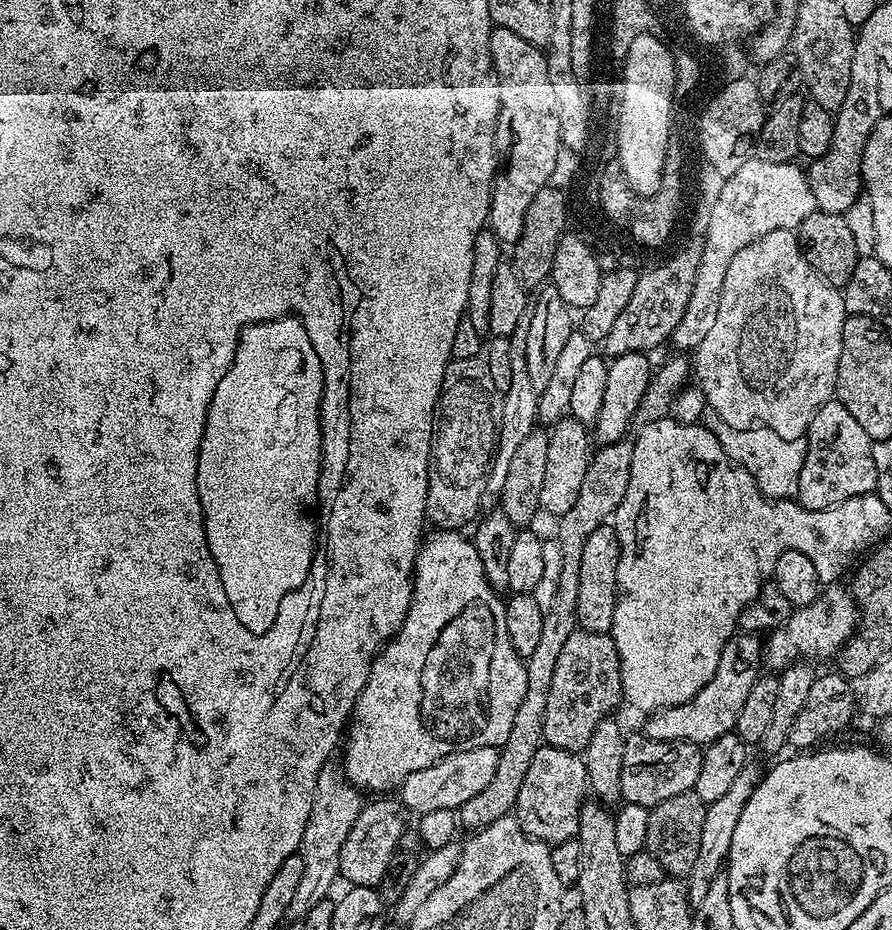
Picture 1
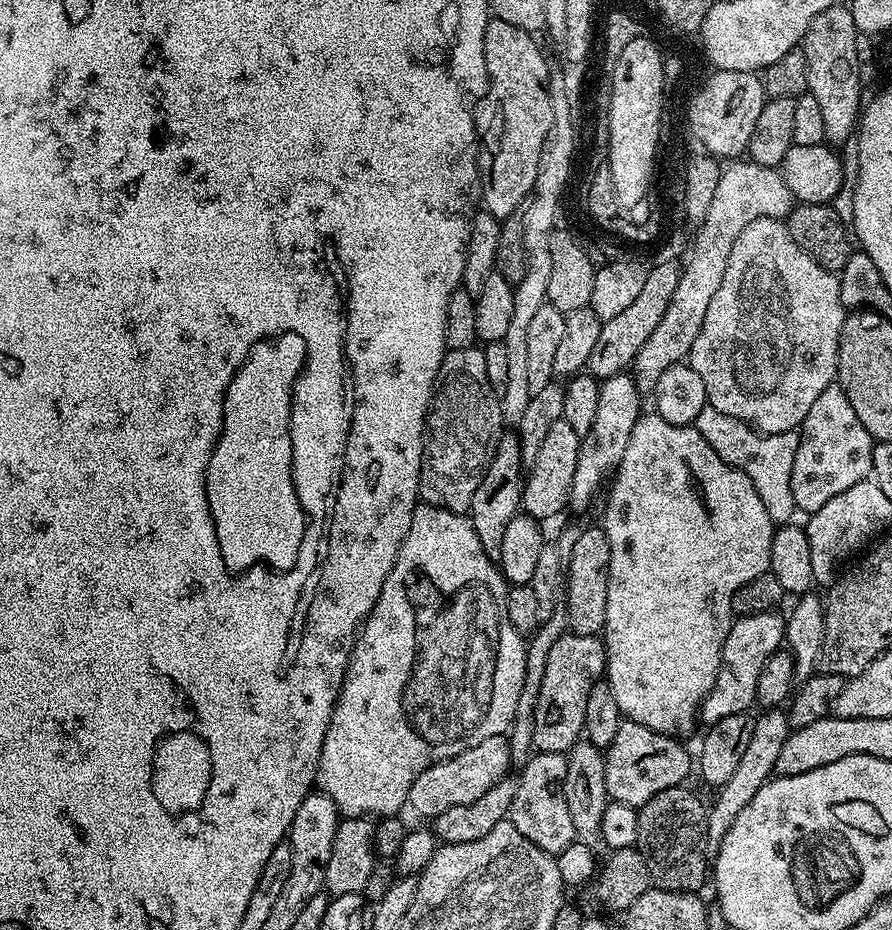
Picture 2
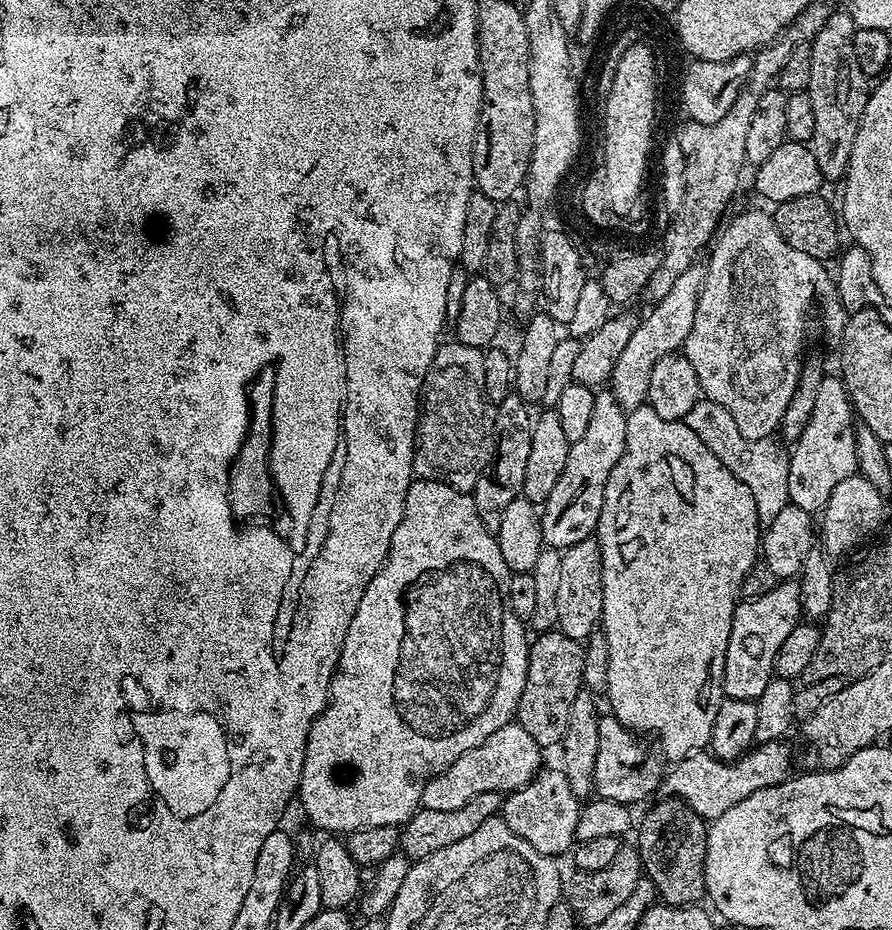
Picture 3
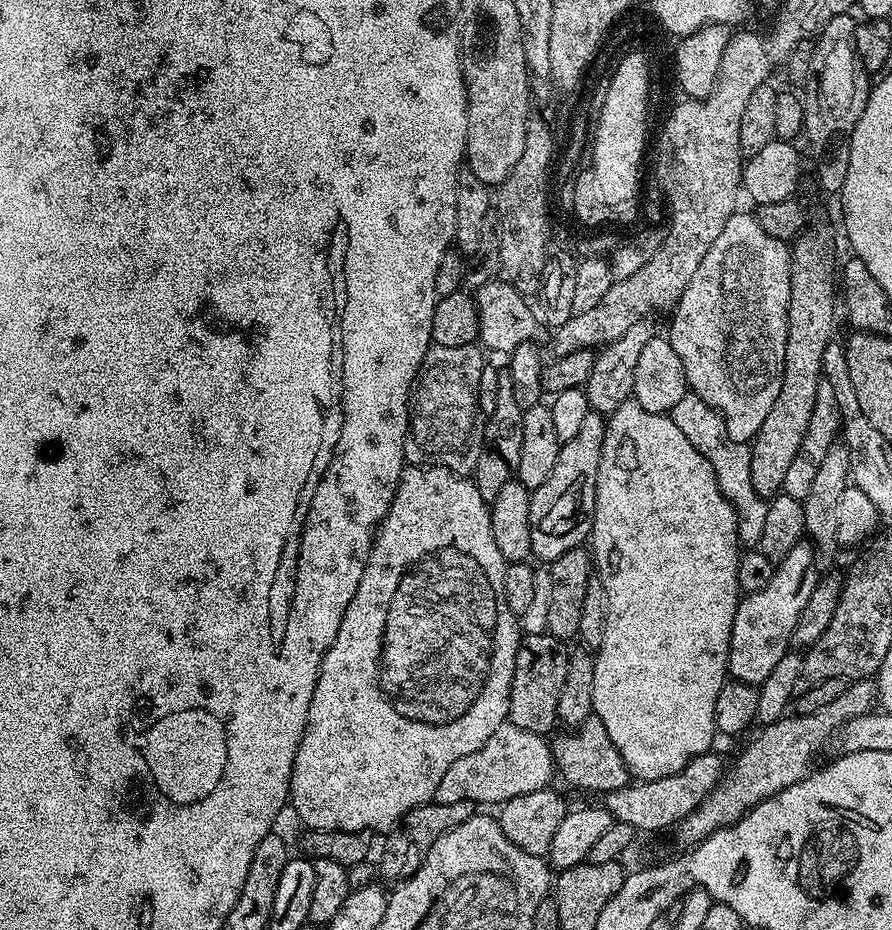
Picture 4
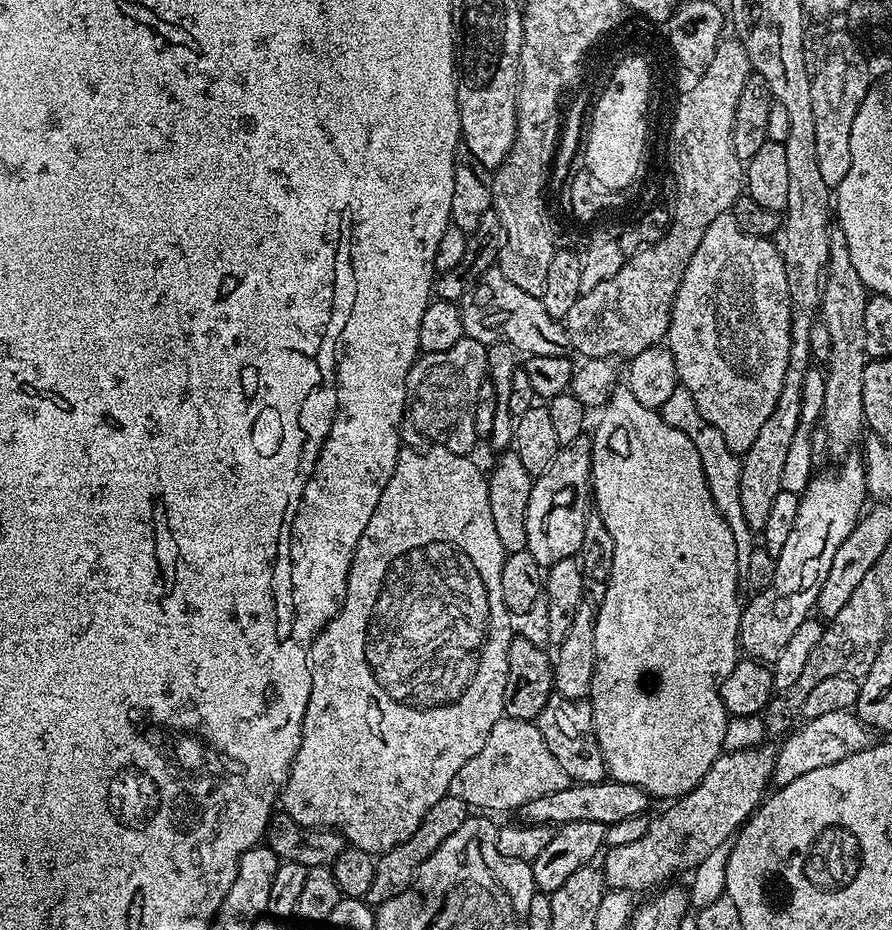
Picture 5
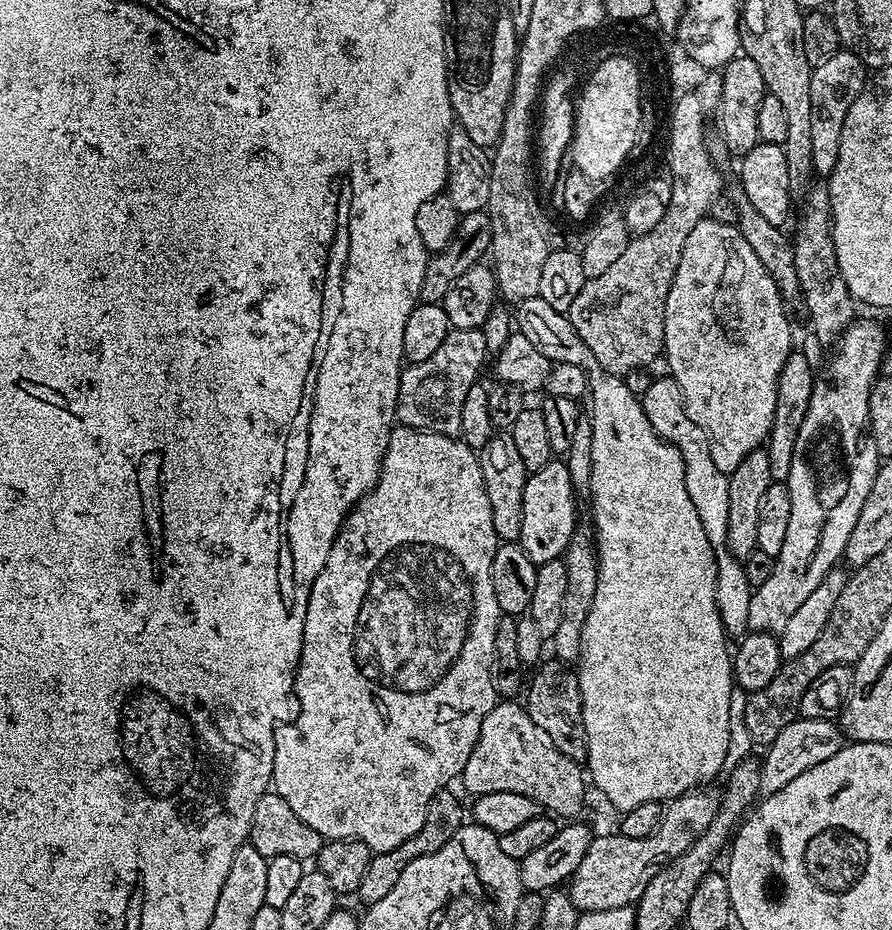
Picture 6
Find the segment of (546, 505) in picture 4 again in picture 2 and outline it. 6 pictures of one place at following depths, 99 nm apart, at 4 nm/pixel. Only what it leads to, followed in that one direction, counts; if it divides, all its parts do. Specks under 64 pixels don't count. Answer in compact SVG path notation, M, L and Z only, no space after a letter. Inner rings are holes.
M627 371L600 381L594 426L590 426L588 433L581 439L578 466L574 466L574 482L570 482L568 508L571 511L580 512L583 508L591 506L596 491L600 487L601 489L605 487L610 473L619 464L622 454L626 454L626 445L629 444L630 434L634 431L634 422L638 422L642 415L640 400L642 396L638 386ZM604 479L606 479L605 484Z

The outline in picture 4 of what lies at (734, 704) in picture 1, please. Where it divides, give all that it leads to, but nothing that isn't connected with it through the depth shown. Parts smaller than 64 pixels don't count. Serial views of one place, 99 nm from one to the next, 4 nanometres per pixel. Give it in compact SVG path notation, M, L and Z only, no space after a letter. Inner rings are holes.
M801 542L790 550L776 564L774 578L770 578L766 590L747 593L736 605L734 614L734 626L730 634L730 650L728 651L728 676L733 681L741 684L759 686L766 678L770 678L774 666L782 662L782 658L789 651L792 644L794 626L798 626L798 614L802 614L802 609L806 607L806 602L810 602L810 594L814 594L816 581L818 579L818 557L815 547L811 543Z

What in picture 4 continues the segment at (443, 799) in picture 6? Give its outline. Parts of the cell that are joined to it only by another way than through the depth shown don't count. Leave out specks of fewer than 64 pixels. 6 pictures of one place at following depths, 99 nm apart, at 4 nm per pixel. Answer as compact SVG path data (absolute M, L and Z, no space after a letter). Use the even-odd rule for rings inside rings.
M459 800L458 802L446 802L445 804L423 804L410 814L406 814L404 819L387 833L388 841L384 844L384 853L378 859L378 872L385 881L403 882L409 880L422 866L426 854L430 854L430 846L438 842L438 838L443 832L454 830L454 826L462 826L470 817L477 815L477 805L470 800Z

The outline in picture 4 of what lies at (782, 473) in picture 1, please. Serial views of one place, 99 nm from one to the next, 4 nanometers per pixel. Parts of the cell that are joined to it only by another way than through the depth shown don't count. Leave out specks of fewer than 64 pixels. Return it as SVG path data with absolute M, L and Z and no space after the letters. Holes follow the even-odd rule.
M691 390L679 399L670 415L674 426L678 426L678 430L682 430L686 438L690 438L694 450L698 450L698 454L702 454L710 462L718 486L736 511L741 545L748 550L755 549L766 526L768 500L760 496L758 490L754 490L754 478L750 478L751 447L742 442L734 442L734 438L730 438L726 430L726 422L720 417L720 413L706 402L702 402L702 398L695 396Z

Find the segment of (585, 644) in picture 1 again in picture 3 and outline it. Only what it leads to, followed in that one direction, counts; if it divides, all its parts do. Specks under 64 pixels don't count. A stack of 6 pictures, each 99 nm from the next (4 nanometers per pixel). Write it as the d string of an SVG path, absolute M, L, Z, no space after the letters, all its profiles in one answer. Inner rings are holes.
M558 630L551 632L539 633L528 645L528 669L526 670L526 686L522 690L522 698L518 698L518 706L516 707L515 723L522 726L522 730L526 730L526 734L530 734L530 738L534 738L534 742L538 742L541 749L548 750L548 747L559 745L566 734L566 717L570 714L570 702L574 702L577 693L582 690L583 680L583 654L584 644L574 638L566 638L566 634L562 634Z

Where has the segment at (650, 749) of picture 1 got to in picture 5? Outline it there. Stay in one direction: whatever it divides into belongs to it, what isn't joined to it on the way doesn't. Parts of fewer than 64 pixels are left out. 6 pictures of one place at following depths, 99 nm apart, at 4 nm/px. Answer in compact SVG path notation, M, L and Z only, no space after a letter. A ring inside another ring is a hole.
M554 694L546 702L546 706L542 706L534 723L536 729L542 734L546 746L550 746L550 754L558 758L558 766L566 770L571 783L593 784L605 779L604 759L596 741L596 731L592 721L592 705L587 699L571 700Z

